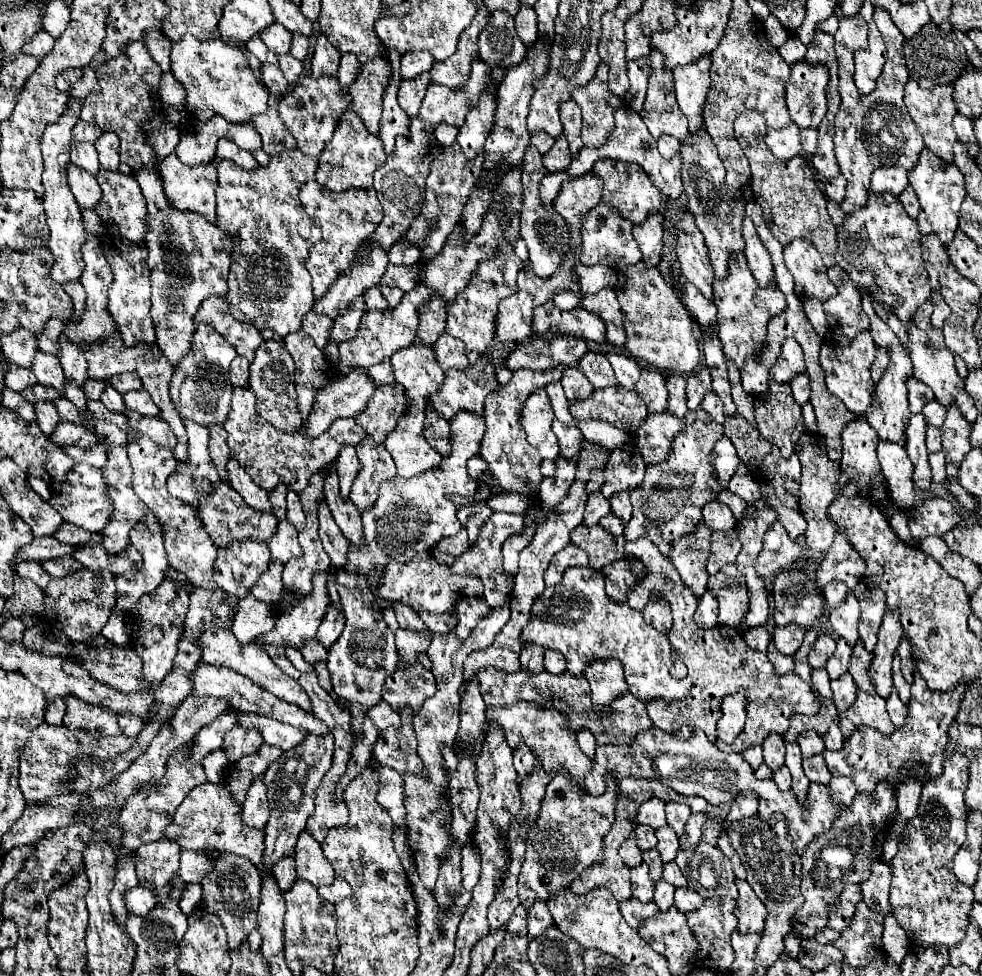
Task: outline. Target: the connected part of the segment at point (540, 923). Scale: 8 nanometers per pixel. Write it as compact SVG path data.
M535 901L535 905L529 909L529 917L527 917L529 941L533 941L535 937L541 937L543 931L551 925L553 925L553 921L551 921L551 913L549 913L545 901Z

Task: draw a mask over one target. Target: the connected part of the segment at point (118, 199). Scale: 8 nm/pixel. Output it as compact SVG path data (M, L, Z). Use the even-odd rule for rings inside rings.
M101 169L97 173L97 181L103 189L103 197L101 203L95 207L95 211L105 211L105 221L111 221L111 227L115 231L119 231L119 237L129 239L135 245L145 243L145 235L147 235L147 205L145 205L145 197L141 193L139 183L135 181L133 175L123 175L119 171L107 171Z

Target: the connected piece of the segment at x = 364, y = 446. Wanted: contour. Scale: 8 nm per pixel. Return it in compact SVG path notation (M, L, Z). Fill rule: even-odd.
M371 437L357 445L357 457L363 469L351 487L349 499L357 505L357 509L367 509L375 503L381 483L395 477L395 463L389 451Z

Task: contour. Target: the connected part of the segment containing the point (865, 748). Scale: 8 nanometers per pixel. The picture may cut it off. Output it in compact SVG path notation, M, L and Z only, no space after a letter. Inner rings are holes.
M915 673L915 681L911 685L911 699L909 699L909 713L905 717L905 725L893 731L889 737L881 735L867 725L861 725L851 733L839 751L823 751L823 759L833 777L845 775L851 777L857 785L857 791L871 793L881 779L895 779L899 773L905 773L911 763L923 761L925 769L931 777L937 777L943 771L943 751L947 745L947 729L959 711L961 695L965 685L955 687L953 691L935 693L927 689L927 683Z

